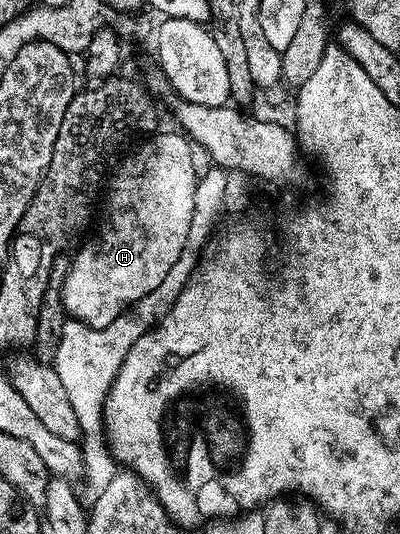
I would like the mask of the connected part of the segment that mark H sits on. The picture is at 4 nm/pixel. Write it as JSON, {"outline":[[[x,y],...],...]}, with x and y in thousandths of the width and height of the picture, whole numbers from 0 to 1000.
{"outline":[[[433,243],[435,247],[408,245],[375,251],[365,258],[373,262],[345,283],[328,285],[295,309],[293,322],[283,330],[278,330],[280,326],[270,330],[268,358],[273,350],[273,367],[263,373],[263,412],[253,418],[253,434],[235,448],[215,446],[190,464],[190,470],[195,468],[193,479],[185,481],[183,494],[168,500],[168,506],[160,509],[153,545],[155,567],[163,573],[165,584],[180,596],[198,599],[200,605],[218,607],[220,612],[265,612],[268,609],[278,609],[278,601],[288,601],[288,594],[298,594],[308,584],[320,582],[335,567],[343,567],[358,556],[368,556],[368,549],[378,549],[378,541],[390,541],[408,528],[408,519],[418,519],[418,509],[428,506],[428,496],[438,496],[438,489],[448,489],[448,481],[458,474],[458,459],[468,451],[468,429],[478,429],[478,399],[488,399],[488,354],[493,352],[495,335],[488,328],[485,313],[478,309],[475,262],[440,243]]]}

